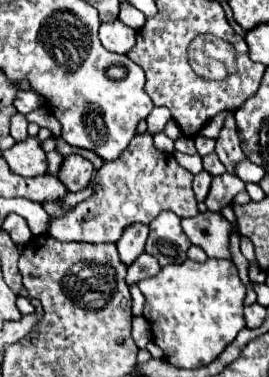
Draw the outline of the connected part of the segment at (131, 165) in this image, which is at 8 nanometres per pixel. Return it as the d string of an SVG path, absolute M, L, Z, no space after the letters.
M150 132L136 134L118 160L102 164L102 168L96 172L96 176L94 176L94 194L88 200L80 202L66 216L52 218L48 234L52 238L58 238L60 242L94 242L94 244L112 242L112 244L116 244L120 240L122 232L128 226L138 224L138 222L140 224L150 224L164 210L172 210L178 218L192 218L192 216L198 214L196 198L194 198L194 190L192 190L192 178L194 176L176 162L174 154L166 154L166 152L154 148Z

